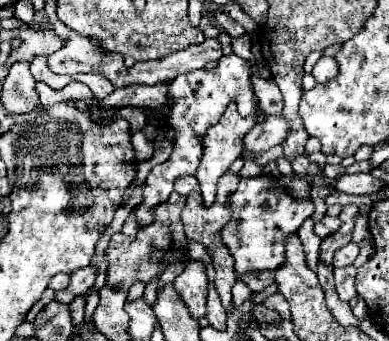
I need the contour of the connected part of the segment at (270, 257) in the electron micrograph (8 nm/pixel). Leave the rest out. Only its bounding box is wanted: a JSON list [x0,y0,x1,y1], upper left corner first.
[221,175,313,273]

